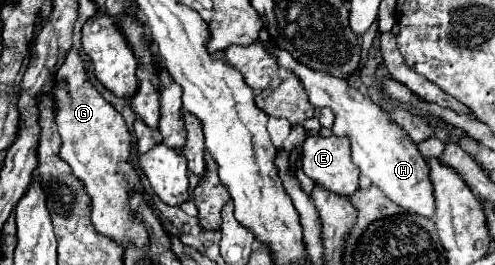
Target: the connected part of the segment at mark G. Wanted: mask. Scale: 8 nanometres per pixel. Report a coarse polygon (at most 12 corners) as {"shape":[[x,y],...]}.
{"shape":[[77,50],[55,82],[61,158],[93,200],[93,226],[147,244],[129,210],[143,190],[123,116]]}

